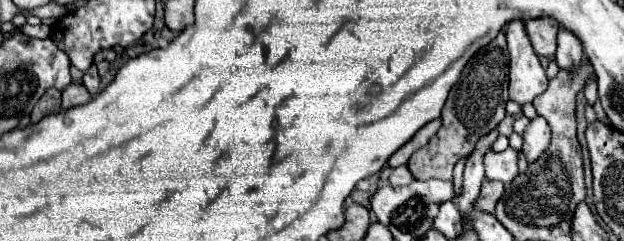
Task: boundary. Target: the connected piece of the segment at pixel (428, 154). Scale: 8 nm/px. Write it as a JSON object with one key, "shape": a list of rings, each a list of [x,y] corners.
{"shape":[[[501,32],[489,46],[481,48],[463,68],[463,74],[459,78],[459,82],[451,88],[449,98],[443,106],[441,112],[441,128],[439,132],[429,140],[427,146],[423,146],[419,152],[415,152],[409,160],[409,170],[413,174],[413,178],[417,180],[427,180],[427,178],[441,178],[441,180],[453,180],[453,166],[469,156],[475,148],[475,144],[487,136],[491,130],[495,130],[499,126],[499,122],[505,118],[505,102],[507,102],[507,84],[509,84],[509,50],[507,50],[507,42],[505,42],[505,34]]]}

